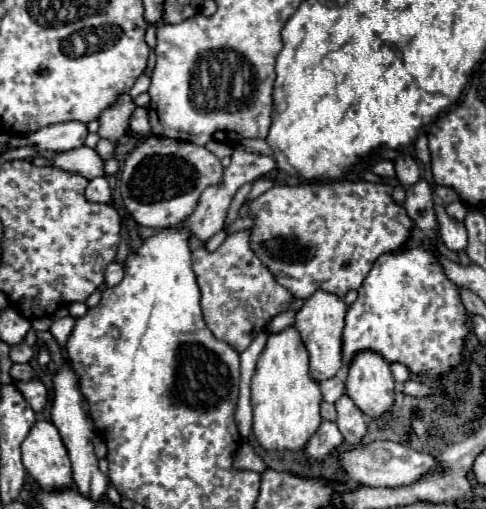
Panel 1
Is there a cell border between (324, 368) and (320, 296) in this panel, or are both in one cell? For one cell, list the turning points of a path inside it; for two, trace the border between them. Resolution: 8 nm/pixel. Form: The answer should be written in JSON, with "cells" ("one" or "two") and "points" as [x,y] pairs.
{"cells":"one","points":[[326,359]]}

